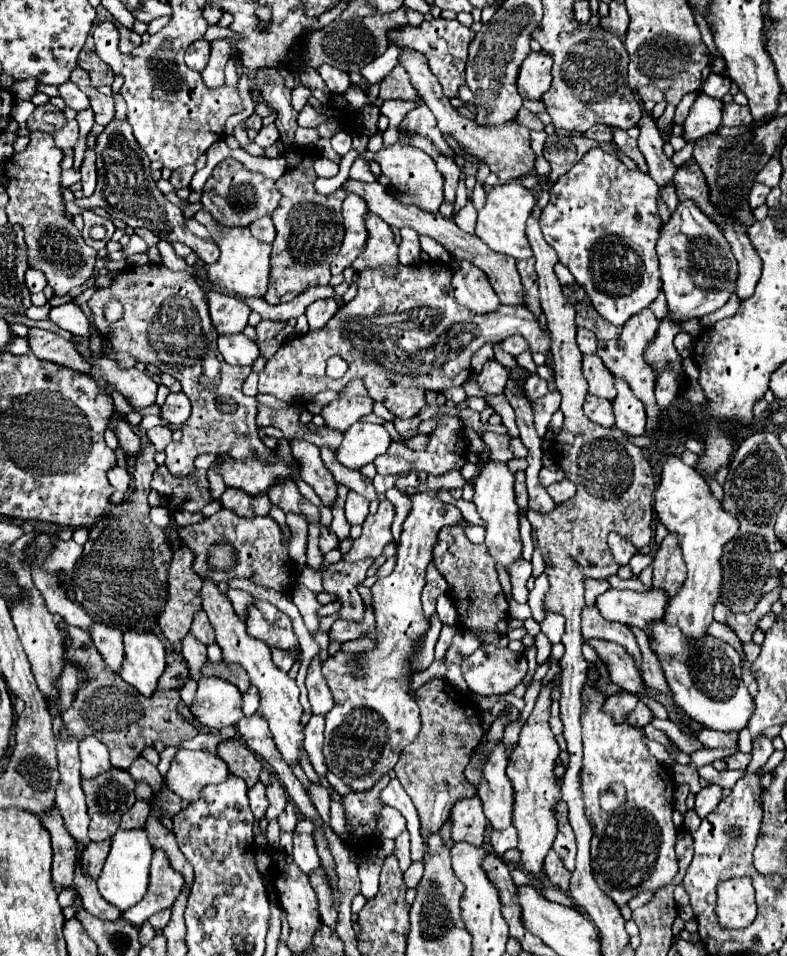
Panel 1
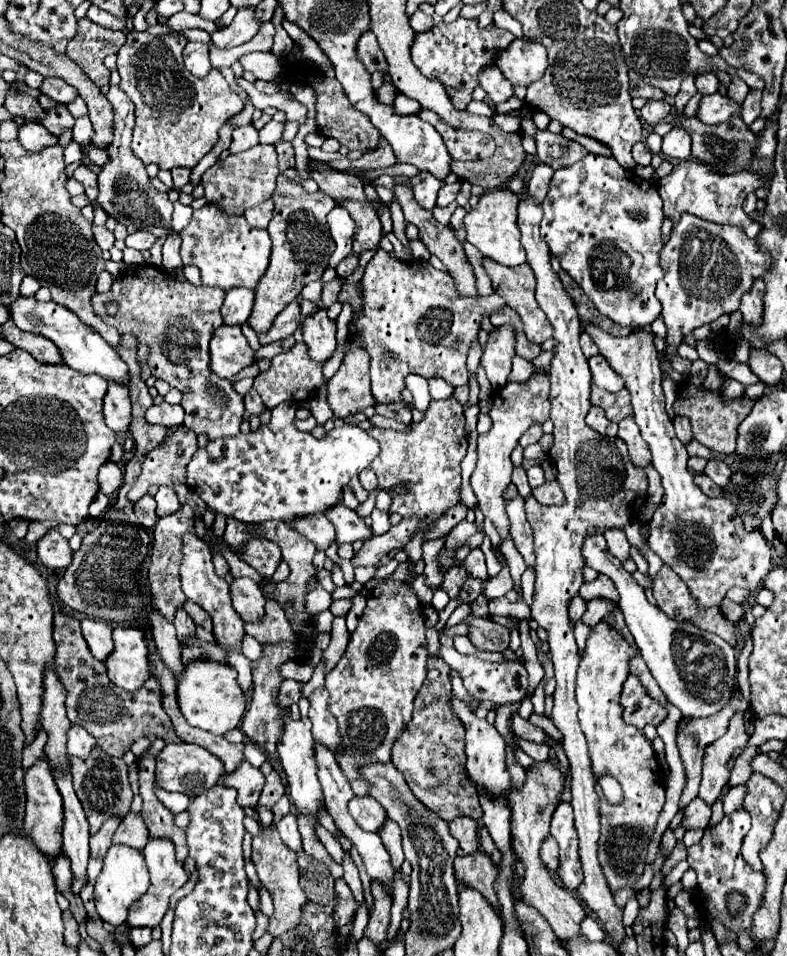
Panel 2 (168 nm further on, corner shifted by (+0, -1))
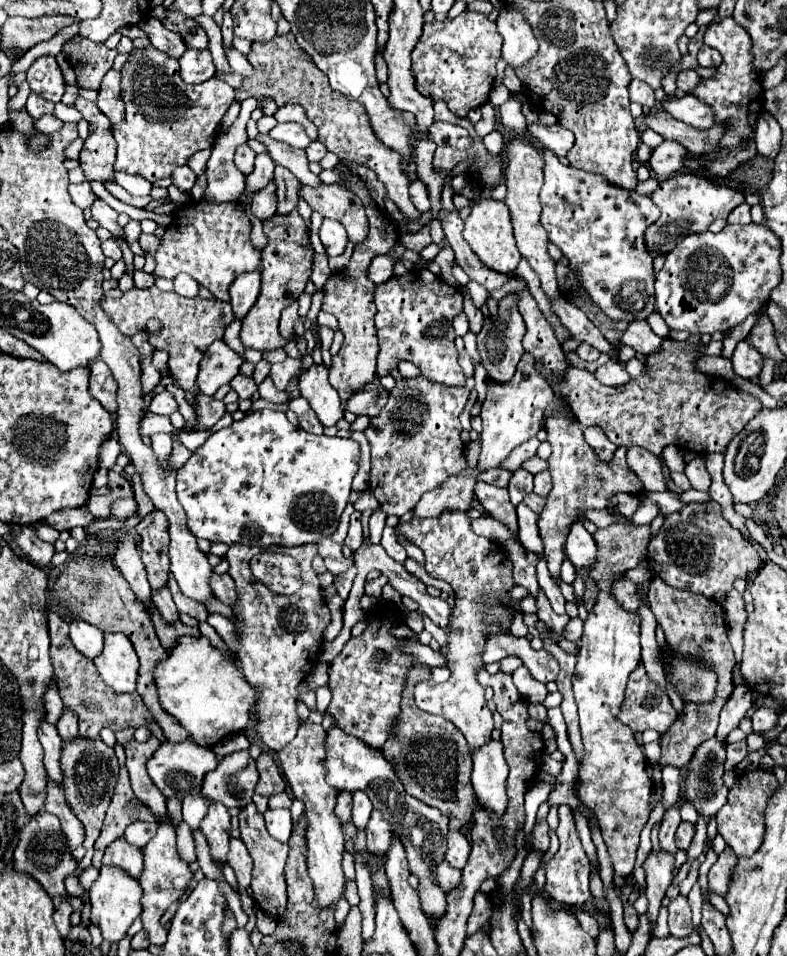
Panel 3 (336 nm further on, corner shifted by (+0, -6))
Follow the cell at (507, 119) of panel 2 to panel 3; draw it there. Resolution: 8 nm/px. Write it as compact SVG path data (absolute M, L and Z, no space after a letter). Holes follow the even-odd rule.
M494 130L492 134L488 134L488 136L484 138L484 146L486 146L486 150L488 150L490 156L500 154L500 152L502 152L502 146L504 146L504 134L498 132L498 130Z

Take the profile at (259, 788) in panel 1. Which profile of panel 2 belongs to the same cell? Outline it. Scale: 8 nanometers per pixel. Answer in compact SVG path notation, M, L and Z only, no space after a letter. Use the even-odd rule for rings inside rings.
M244 761L234 773L224 775L224 785L238 787L238 803L242 807L256 807L260 789L264 787L264 775L260 769L254 769L248 761Z

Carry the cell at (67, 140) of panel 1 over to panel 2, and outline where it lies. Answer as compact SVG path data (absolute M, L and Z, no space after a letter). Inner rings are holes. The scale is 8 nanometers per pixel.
M60 105L58 109L50 109L48 117L40 121L54 137L60 137L64 131L74 127L74 117L70 115L70 111L66 109L66 105Z

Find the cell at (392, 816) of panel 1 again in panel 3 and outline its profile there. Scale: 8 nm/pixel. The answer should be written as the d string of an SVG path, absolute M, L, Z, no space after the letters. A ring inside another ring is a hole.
M360 790L352 792L352 822L356 822L356 828L366 828L370 812L372 812L370 798L366 794L360 794Z

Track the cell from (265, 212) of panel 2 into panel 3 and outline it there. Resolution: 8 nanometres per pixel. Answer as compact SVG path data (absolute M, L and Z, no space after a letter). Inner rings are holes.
M274 180L268 182L268 186L264 186L264 190L260 190L260 194L254 196L252 200L252 214L260 220L268 220L276 214L276 184Z

